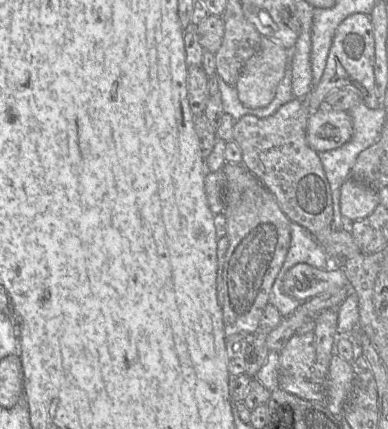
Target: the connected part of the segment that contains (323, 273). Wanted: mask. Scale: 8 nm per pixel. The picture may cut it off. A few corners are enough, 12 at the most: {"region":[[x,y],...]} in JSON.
{"region":[[294,265],[282,291],[300,303],[351,290],[342,269]]}

